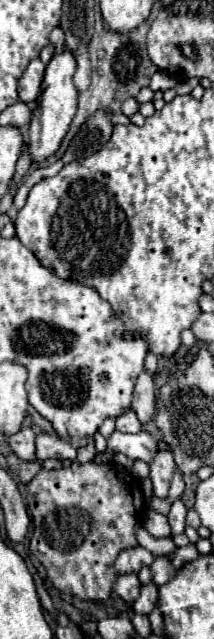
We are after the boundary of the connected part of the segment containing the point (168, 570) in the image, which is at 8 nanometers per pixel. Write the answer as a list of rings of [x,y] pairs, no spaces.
[[[156,557],[154,559],[154,563],[150,565],[150,569],[152,569],[152,575],[154,575],[154,583],[156,585],[164,585],[164,583],[168,583],[172,577],[174,577],[174,573],[176,573],[176,569],[174,569],[174,565],[172,565],[172,561],[168,559],[168,557]]]

